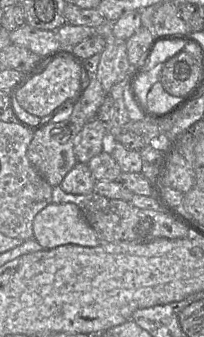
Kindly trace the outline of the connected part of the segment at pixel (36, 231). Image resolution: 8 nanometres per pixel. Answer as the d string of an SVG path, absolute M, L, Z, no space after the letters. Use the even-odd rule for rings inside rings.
M50 203L33 220L33 238L43 249L66 244L95 247L101 242L79 207Z

